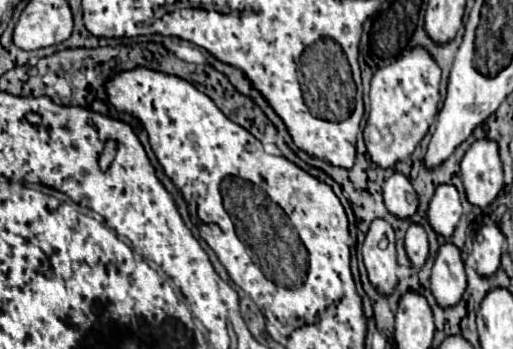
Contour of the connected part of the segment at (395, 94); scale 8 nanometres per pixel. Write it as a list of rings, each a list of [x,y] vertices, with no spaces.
[[[412,47],[394,63],[378,69],[370,83],[370,113],[364,127],[364,143],[372,161],[384,169],[406,159],[428,133],[440,103],[440,67],[424,47]]]

